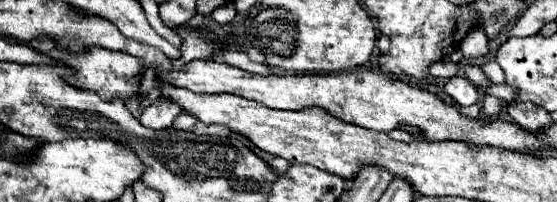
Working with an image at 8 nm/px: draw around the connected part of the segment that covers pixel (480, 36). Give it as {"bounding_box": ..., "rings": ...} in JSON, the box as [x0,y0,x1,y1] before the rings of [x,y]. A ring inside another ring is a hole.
{"bounding_box":[461,29,489,61],"rings":[[[473,29],[469,31],[469,35],[461,41],[461,53],[463,59],[471,61],[477,57],[487,57],[489,53],[489,43],[487,43],[487,35],[483,33],[483,29]]]}

